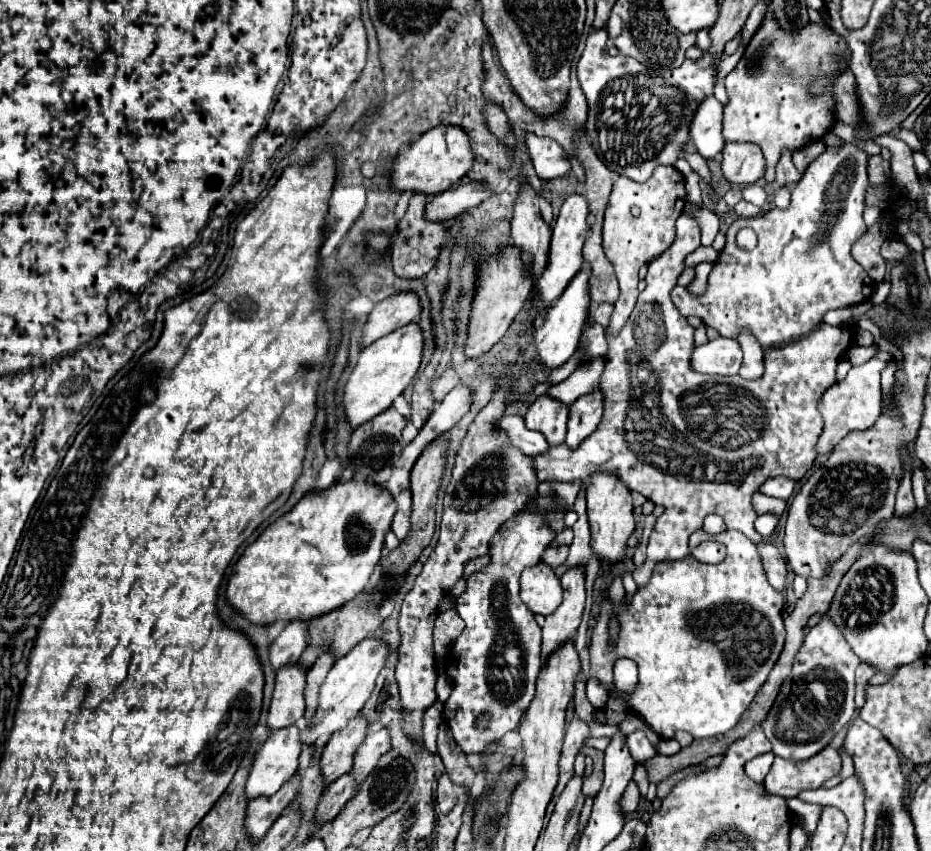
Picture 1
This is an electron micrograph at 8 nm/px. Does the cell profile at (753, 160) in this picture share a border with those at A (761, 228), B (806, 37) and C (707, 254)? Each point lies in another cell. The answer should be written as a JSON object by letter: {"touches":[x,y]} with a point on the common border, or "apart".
{"A":"apart","B":{"touches":[760,150]},"C":"apart"}

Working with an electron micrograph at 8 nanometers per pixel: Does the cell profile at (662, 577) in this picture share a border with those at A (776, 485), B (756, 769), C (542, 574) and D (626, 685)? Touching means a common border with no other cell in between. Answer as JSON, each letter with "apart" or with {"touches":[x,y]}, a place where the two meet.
{"A":"apart","B":"apart","C":"apart","D":{"touches":[613,675]}}

